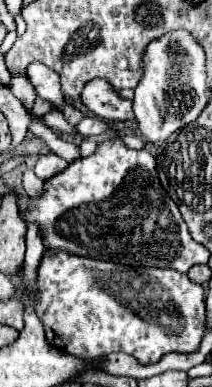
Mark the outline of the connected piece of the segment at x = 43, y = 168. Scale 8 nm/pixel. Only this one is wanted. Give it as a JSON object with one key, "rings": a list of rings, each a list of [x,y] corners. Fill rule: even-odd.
{"rings":[[[49,152],[49,154],[39,156],[39,160],[37,160],[37,164],[35,164],[35,174],[37,174],[41,180],[47,180],[47,178],[51,178],[53,174],[59,174],[61,170],[65,170],[67,166],[69,166],[69,164],[67,164],[63,158],[59,158],[57,154]]]}

